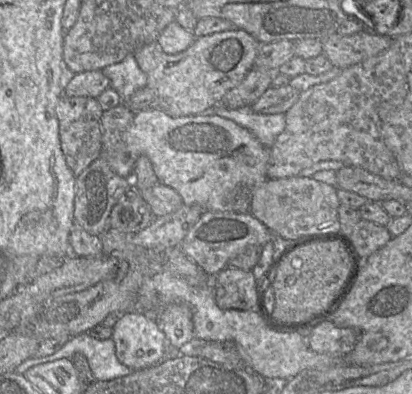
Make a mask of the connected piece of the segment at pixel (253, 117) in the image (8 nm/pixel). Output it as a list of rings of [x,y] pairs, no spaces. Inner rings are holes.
[[[220,104],[211,107],[200,115],[218,115],[230,119],[238,125],[248,129],[266,147],[271,148],[281,132],[286,127],[285,113],[258,114],[251,106],[228,109]]]

